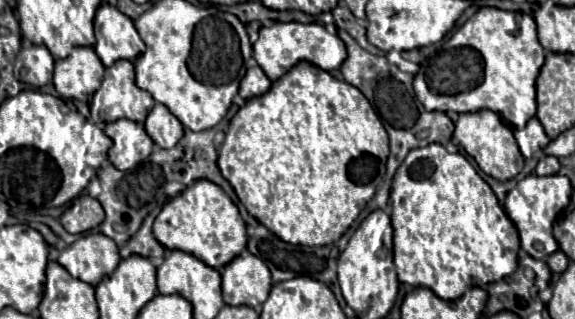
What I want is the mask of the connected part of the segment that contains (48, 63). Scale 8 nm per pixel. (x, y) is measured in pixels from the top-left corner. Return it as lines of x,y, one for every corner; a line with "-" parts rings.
24,43
16,57
16,75
18,71
24,69
26,73
22,75
22,81
32,85
32,87
42,87
48,81
52,81
52,71
54,71
54,57
46,47
34,45
34,43

